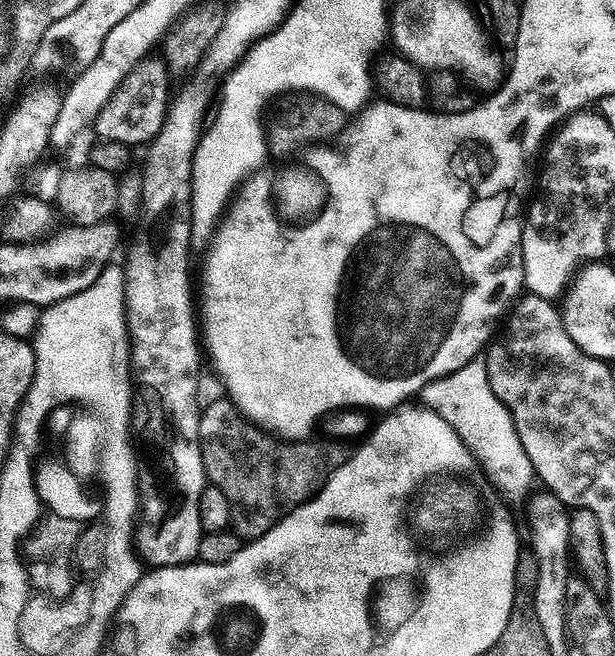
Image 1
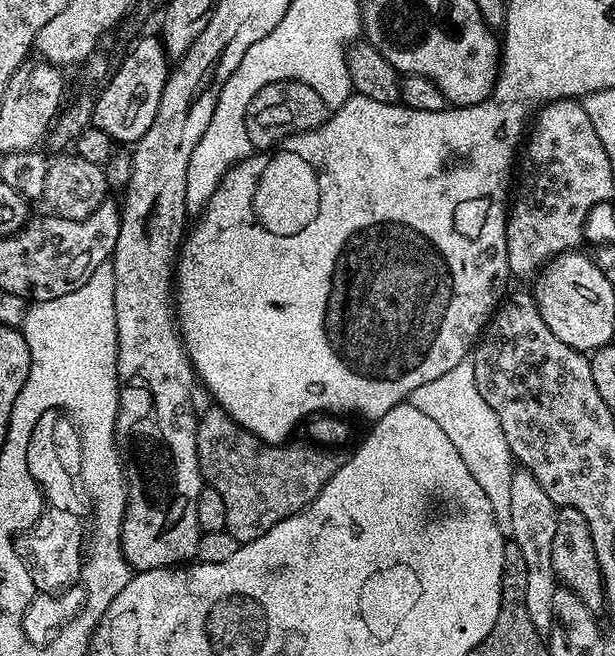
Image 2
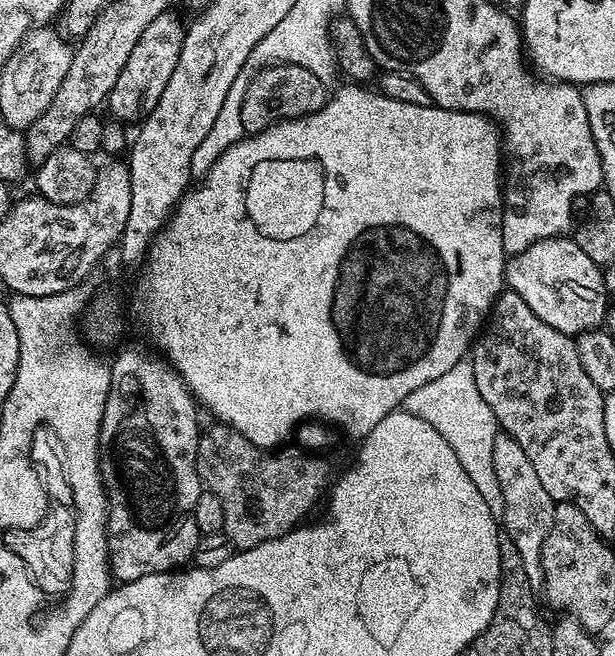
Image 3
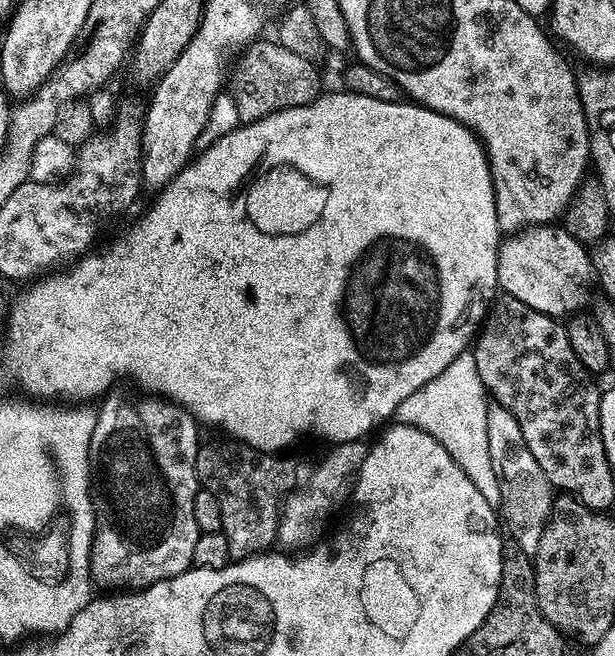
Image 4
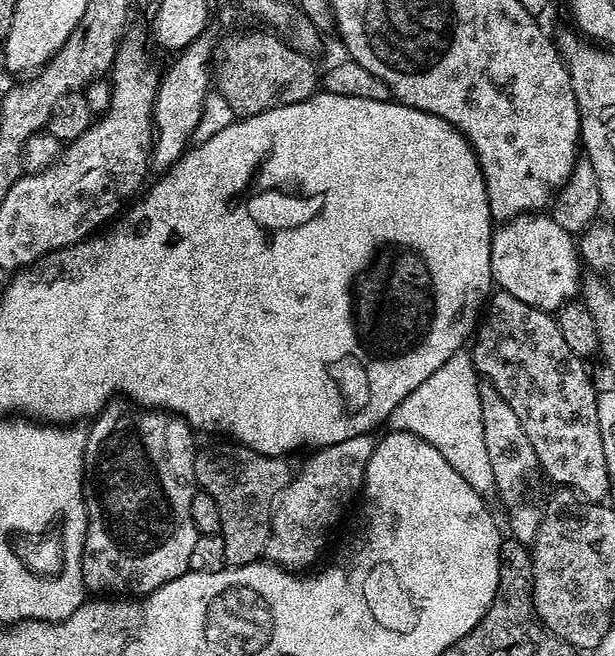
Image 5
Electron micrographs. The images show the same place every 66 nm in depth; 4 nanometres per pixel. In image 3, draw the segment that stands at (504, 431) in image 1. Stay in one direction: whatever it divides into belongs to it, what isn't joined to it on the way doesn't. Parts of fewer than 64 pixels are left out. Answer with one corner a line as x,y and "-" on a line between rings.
471,359
459,360
446,374
434,378
434,382
426,382
426,386
418,386
418,390
410,390
402,405
403,411
414,414
414,418
422,418
422,422
430,422
446,442
450,442
450,450
458,454
458,462
462,462
462,470
474,482
478,494
486,501
486,506
498,518
503,517
501,473
496,473
496,432
498,425
496,415
486,406
486,398
478,394
478,382
474,382
474,366

